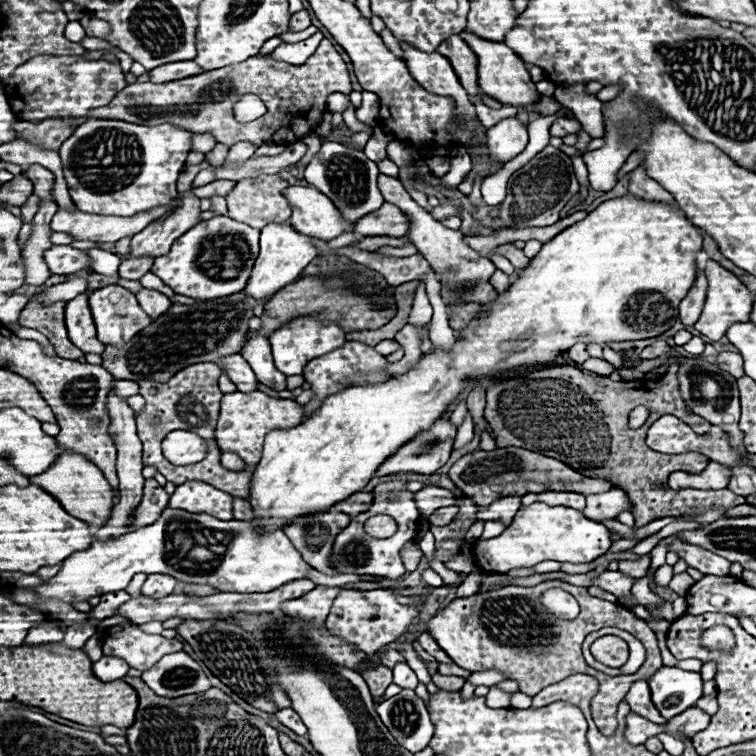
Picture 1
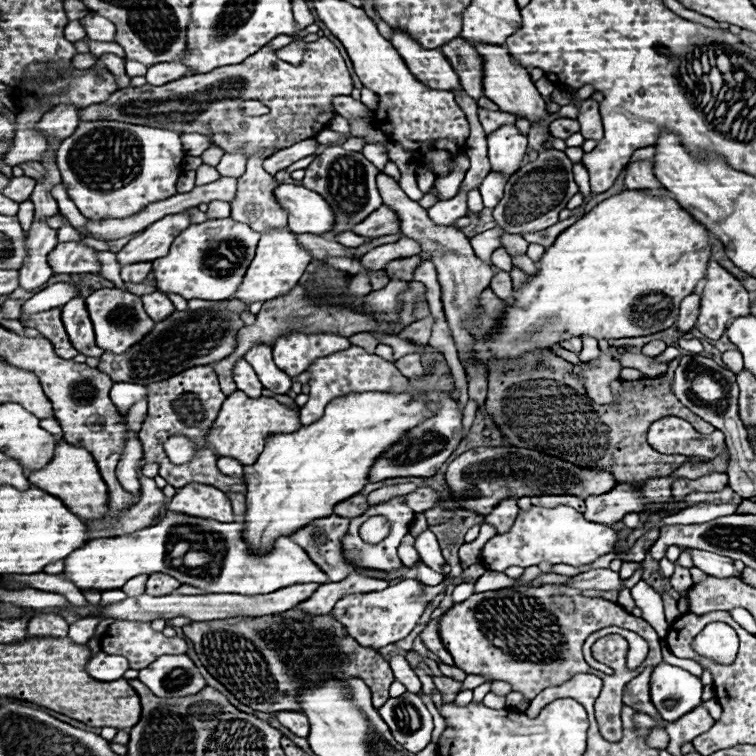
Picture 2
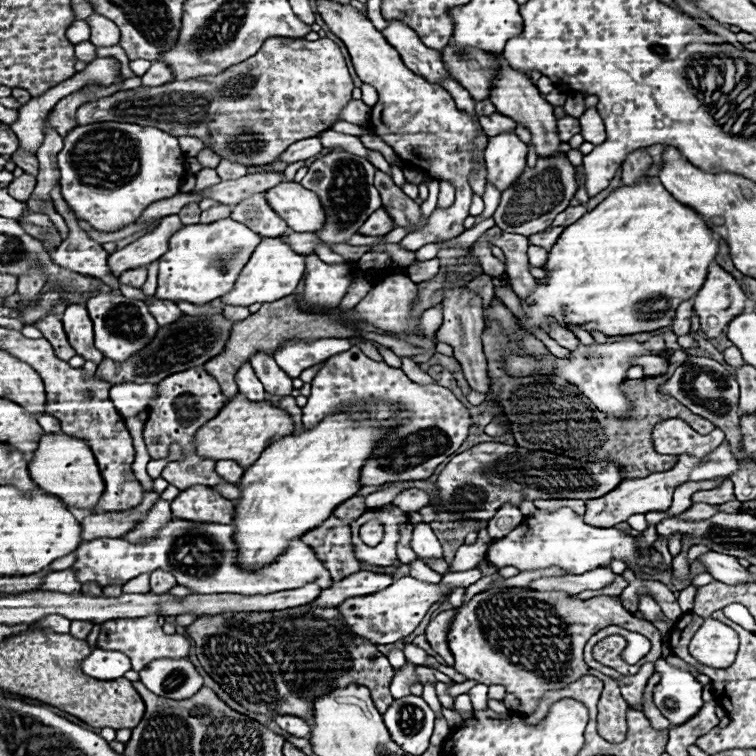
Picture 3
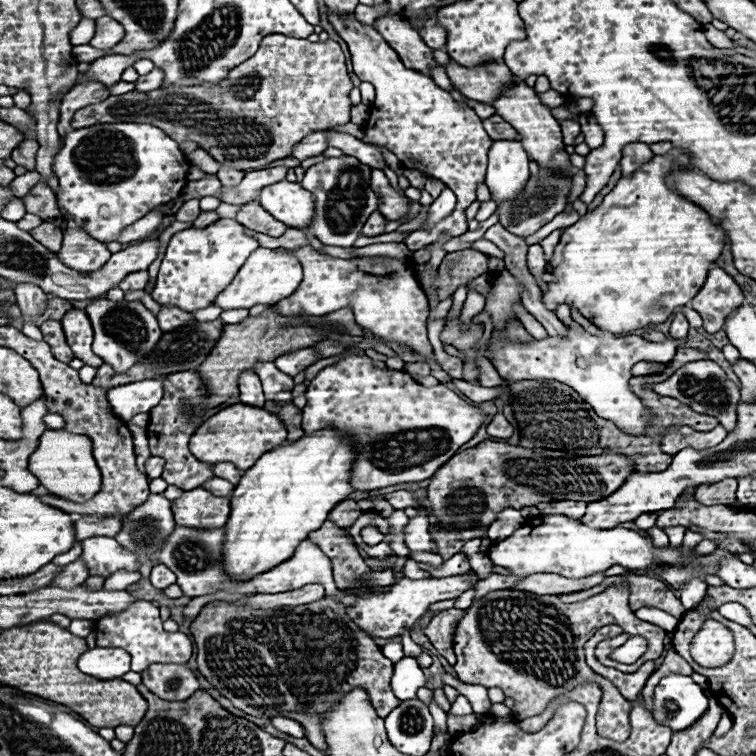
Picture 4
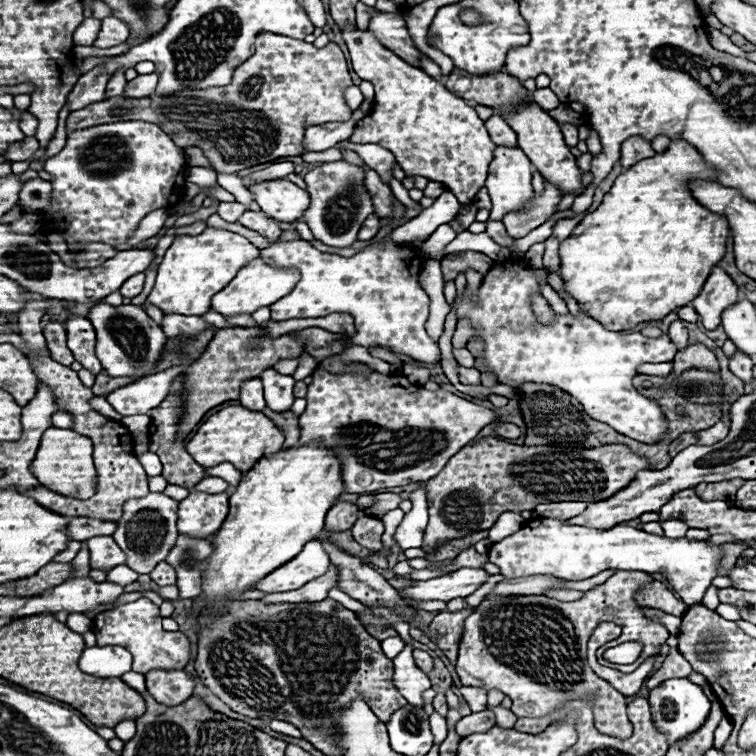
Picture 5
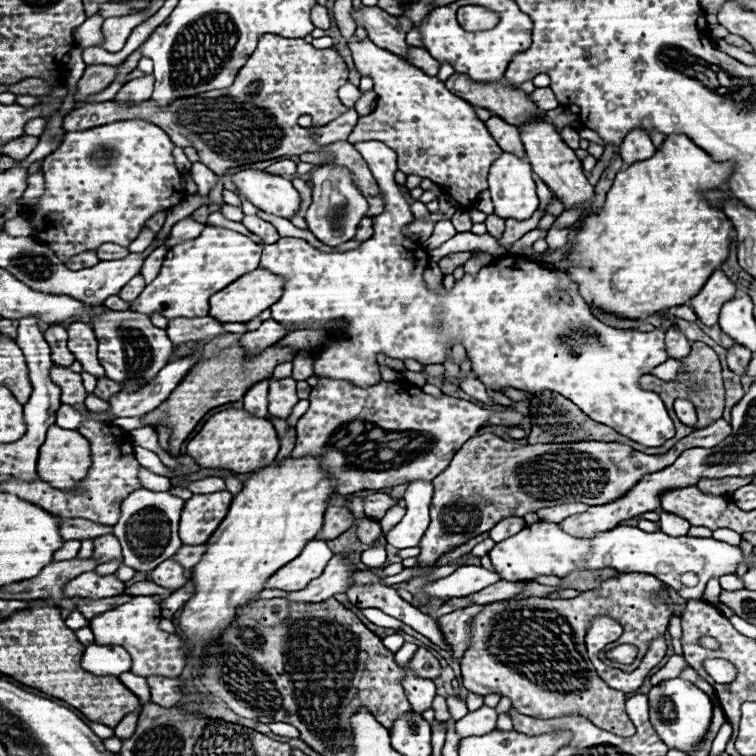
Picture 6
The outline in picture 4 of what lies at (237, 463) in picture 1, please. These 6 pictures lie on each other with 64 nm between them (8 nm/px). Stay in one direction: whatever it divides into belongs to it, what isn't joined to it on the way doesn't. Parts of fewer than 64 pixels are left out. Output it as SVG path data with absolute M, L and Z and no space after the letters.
M218 462L218 464L214 466L214 476L220 476L220 478L232 482L232 484L238 484L238 480L240 480L240 476L242 476L242 470L238 470L236 466L232 466L232 464L228 464L228 462Z

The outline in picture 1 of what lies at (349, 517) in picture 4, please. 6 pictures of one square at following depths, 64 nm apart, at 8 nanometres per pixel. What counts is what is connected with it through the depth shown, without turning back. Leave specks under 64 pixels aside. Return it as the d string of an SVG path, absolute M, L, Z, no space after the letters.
M356 492L348 500L342 500L340 504L334 504L334 508L340 510L340 512L348 512L350 516L356 516L360 512L366 512L372 506L372 502L374 502L372 492Z

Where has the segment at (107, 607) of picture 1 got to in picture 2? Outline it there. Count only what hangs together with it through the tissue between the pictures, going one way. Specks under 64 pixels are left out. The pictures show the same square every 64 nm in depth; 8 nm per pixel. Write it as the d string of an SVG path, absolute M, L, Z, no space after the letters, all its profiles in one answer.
M107 590L101 593L101 605L109 605L125 599L127 595L120 590Z

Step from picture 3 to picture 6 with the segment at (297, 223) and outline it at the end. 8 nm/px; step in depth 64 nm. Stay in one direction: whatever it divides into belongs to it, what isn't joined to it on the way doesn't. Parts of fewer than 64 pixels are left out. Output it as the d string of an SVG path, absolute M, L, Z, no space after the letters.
M242 170L234 174L232 180L238 190L266 214L290 218L300 210L300 192L282 176L268 176L262 170Z

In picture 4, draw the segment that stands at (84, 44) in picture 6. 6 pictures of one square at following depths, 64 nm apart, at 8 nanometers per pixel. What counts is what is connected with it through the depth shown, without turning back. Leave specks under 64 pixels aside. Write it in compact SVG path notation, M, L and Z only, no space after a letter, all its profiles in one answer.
M82 18L82 20L78 22L78 26L70 32L70 42L72 42L74 46L78 46L78 44L88 44L88 42L92 40L92 36L94 36L94 28L96 28L94 20Z

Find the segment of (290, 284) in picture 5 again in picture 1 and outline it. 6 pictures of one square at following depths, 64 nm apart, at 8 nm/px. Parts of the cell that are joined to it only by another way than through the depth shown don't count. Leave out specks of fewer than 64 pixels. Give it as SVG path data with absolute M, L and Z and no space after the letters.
M288 220L280 222L280 224L276 224L276 222L266 224L262 228L262 234L260 234L260 254L258 254L256 264L252 268L254 272L252 272L250 282L246 286L246 294L252 298L258 298L258 300L264 296L276 294L280 288L294 282L300 276L300 272L316 256L318 256L318 248L312 244L312 238L298 234Z

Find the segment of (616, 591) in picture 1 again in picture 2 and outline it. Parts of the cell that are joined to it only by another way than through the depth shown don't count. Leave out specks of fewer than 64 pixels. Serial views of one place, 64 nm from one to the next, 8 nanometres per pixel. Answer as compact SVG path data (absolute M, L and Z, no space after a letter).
M596 568L590 572L578 574L578 576L574 576L572 582L568 582L568 586L580 588L580 590L606 590L606 592L608 590L620 592L622 588L626 588L620 574L610 568Z

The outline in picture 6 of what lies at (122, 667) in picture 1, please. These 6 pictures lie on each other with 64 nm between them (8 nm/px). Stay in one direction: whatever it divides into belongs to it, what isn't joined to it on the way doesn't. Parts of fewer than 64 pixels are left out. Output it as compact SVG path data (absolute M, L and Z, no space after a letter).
M92 644L84 650L82 668L96 676L120 676L132 666L130 654L120 646L98 646Z

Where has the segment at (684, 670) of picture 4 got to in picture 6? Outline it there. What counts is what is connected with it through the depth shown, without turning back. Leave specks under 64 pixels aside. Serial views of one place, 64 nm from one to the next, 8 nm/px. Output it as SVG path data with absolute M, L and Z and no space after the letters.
M672 654L672 656L668 658L668 662L650 678L650 684L656 686L656 684L660 684L660 682L664 682L664 680L678 678L684 668L686 668L686 660L684 660L682 656L678 656L678 654Z

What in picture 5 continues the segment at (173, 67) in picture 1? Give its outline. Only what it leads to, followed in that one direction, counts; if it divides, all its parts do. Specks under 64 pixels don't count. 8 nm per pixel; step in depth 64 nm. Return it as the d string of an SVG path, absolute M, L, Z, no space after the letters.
M156 72L138 76L138 78L134 78L134 80L128 82L128 88L126 88L124 96L130 96L130 98L150 96L150 94L156 90L156 84L158 84L158 74L156 74Z

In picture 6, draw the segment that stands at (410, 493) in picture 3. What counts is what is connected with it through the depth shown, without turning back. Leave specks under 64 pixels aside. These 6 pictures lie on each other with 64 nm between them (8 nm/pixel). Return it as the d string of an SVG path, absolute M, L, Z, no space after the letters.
M376 492L376 494L368 494L368 496L364 496L364 512L366 512L366 516L370 516L370 518L376 518L376 520L380 520L392 506L396 506L396 498L392 498L390 494L380 494L380 492Z

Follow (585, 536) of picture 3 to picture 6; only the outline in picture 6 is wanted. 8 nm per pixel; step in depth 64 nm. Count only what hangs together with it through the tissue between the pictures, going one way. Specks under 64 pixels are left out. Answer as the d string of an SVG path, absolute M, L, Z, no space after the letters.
M536 522L518 534L498 542L490 554L492 564L496 572L502 576L502 580L534 580L536 576L568 576L576 570L596 570L596 568L616 568L618 572L646 572L656 578L660 578L664 584L674 588L684 600L700 600L704 594L704 588L710 578L718 578L724 574L734 574L738 562L744 558L742 550L736 546L730 546L726 542L718 542L714 538L690 538L690 536L666 536L664 532L644 532L634 526L616 526L612 530L594 534L590 538L576 538L564 532L558 524L554 522Z

